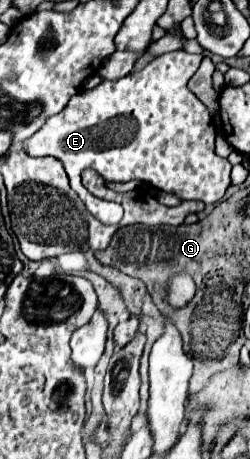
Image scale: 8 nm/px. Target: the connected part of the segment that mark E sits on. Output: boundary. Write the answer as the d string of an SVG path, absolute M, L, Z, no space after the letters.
M184 50L168 52L154 58L140 72L128 74L116 82L104 80L92 90L82 90L70 98L62 112L50 116L46 126L28 138L22 148L30 156L56 156L62 160L72 190L80 196L86 210L102 224L120 224L124 210L121 204L97 198L84 188L80 174L88 168L96 170L104 180L144 180L158 190L176 194L180 200L202 200L204 204L220 202L226 188L230 186L232 164L228 158L220 158L214 152L216 130L212 126L212 116L196 98L196 94L192 94L186 86L192 74L198 70L200 60L200 54L188 54Z

